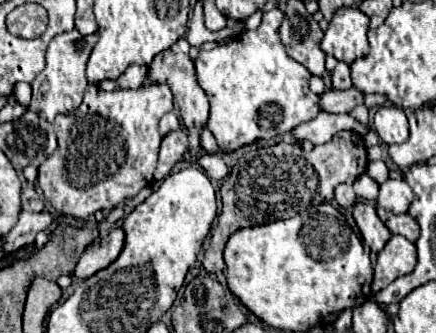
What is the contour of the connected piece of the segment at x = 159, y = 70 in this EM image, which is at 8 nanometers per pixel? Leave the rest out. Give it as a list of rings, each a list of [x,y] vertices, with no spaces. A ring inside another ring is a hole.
[[[181,38],[179,42],[175,42],[175,46],[171,46],[171,50],[165,50],[163,54],[157,54],[153,58],[153,62],[149,64],[151,66],[151,74],[149,78],[153,78],[153,82],[165,82],[169,84],[177,104],[179,104],[179,112],[181,112],[181,120],[187,128],[187,134],[189,134],[189,148],[197,150],[201,146],[201,130],[207,126],[207,120],[209,120],[209,100],[203,92],[203,88],[197,84],[197,78],[195,78],[195,66],[193,62],[189,60],[189,42],[185,38]]]

